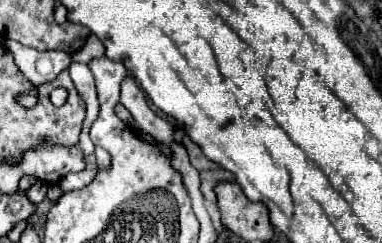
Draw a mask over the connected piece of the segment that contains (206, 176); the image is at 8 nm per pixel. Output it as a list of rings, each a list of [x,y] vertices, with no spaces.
[[[217,169],[217,171],[203,171],[201,173],[201,193],[209,203],[215,203],[215,185],[221,181],[235,181],[235,175],[225,171],[225,169]]]

